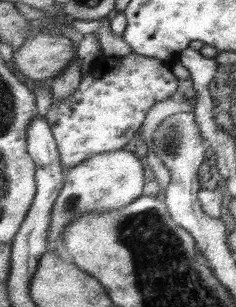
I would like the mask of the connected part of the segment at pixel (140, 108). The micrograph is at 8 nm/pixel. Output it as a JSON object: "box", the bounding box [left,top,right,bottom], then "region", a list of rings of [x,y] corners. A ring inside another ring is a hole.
{"box":[46,53,178,169],"region":[[[135,53],[116,57],[116,68],[112,68],[112,66],[104,68],[100,78],[96,76],[94,70],[86,73],[86,76],[80,79],[80,84],[76,90],[73,90],[72,95],[62,101],[53,101],[46,114],[58,146],[58,152],[60,152],[60,164],[62,167],[71,169],[95,154],[122,149],[131,138],[134,138],[134,134],[139,132],[140,126],[146,118],[146,112],[154,104],[175,94],[176,90],[178,90],[178,79],[174,76],[168,63],[158,60],[158,58],[139,56]]]}

